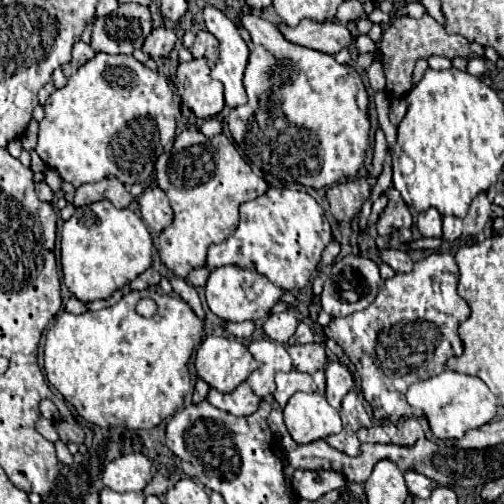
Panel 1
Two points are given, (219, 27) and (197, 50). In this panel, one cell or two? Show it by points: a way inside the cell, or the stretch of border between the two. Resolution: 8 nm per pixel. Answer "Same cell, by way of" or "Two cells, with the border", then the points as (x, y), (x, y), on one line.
Two cells, with the border (205, 29), (212, 33), (219, 41), (219, 59), (214, 68), (211, 68)

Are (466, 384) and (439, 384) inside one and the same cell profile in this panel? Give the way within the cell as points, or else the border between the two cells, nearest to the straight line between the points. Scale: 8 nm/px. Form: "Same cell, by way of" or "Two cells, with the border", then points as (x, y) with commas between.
Same cell, by way of (452, 384)

